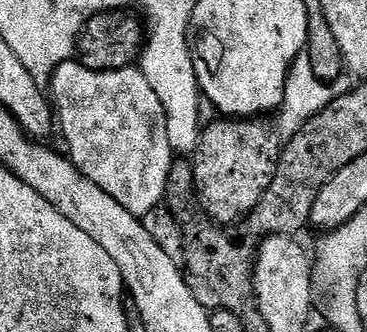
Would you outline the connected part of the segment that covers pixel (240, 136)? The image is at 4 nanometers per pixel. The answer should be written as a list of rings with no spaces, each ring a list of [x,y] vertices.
[[[231,117],[217,118],[217,123],[212,123],[200,132],[200,144],[195,149],[192,164],[192,181],[194,195],[198,200],[205,216],[217,225],[232,225],[243,220],[265,197],[266,189],[270,189],[270,181],[274,181],[274,173],[280,164],[281,140],[274,134],[271,122],[260,117],[251,119],[234,119]]]

